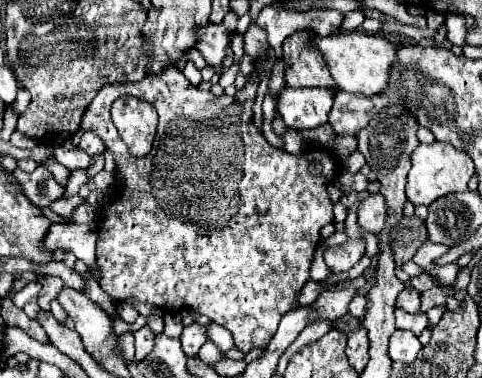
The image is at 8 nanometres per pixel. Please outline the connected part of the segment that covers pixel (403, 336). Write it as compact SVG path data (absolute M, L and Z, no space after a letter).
M396 328L388 342L388 356L392 362L412 362L420 352L420 348L422 344L412 332Z

